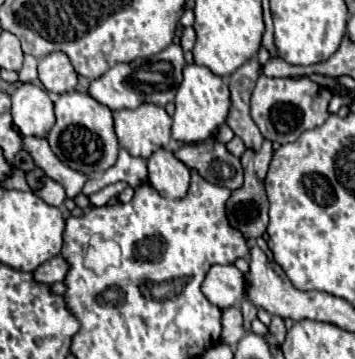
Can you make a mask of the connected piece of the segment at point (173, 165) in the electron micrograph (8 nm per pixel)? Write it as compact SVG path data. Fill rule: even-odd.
M159 148L151 154L147 166L151 168L149 182L161 196L173 200L185 196L189 190L189 168L179 158L175 158L171 150Z

